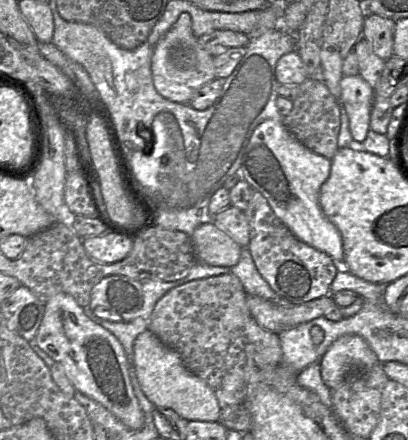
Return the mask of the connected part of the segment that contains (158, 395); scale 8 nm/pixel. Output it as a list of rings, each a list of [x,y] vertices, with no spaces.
[[[146,329],[133,345],[134,366],[139,385],[156,407],[172,409],[186,421],[218,422],[219,404],[211,388],[184,364],[180,355]]]

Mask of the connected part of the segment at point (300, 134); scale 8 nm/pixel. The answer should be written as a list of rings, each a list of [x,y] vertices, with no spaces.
[[[308,78],[299,85],[298,96],[292,102],[292,110],[282,118],[281,123],[305,147],[332,159],[338,151],[337,139],[340,130],[339,101],[323,81]]]

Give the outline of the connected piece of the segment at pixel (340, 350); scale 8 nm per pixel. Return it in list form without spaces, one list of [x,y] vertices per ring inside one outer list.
[[[345,334],[335,340],[320,360],[324,384],[336,388],[349,375],[368,370],[379,362],[368,343],[360,336]]]

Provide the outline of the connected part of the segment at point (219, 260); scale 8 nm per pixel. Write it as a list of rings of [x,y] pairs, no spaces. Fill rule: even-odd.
[[[213,221],[199,225],[191,235],[191,240],[201,263],[233,267],[239,262],[242,247]]]

